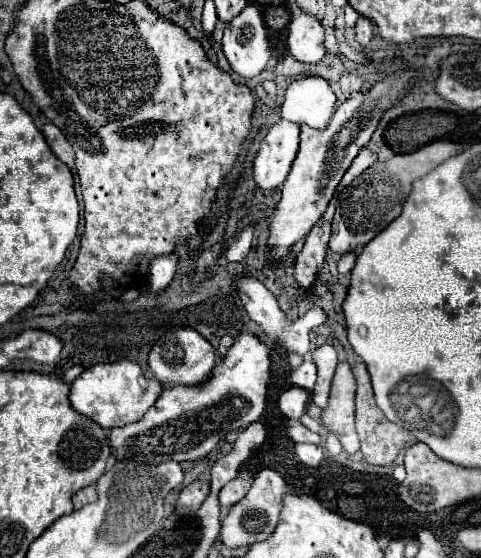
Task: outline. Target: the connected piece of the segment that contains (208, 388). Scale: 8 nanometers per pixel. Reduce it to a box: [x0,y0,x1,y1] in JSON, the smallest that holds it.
[109,331,271,463]

